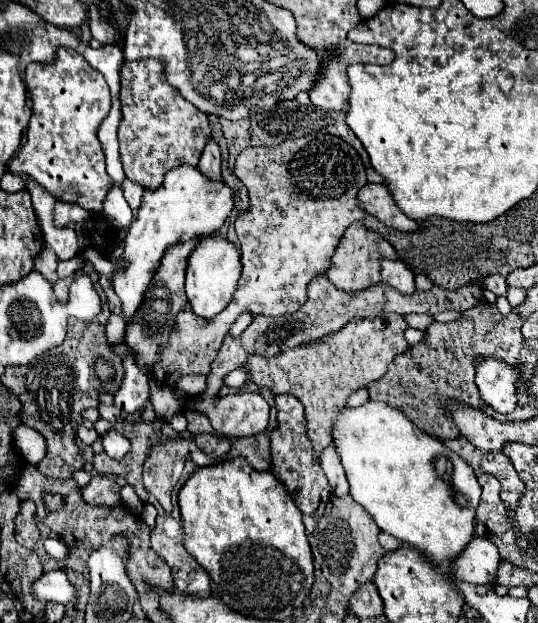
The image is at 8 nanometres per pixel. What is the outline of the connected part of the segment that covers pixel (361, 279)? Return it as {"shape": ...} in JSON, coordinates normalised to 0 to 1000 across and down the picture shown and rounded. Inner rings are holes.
{"shape":[[[656,356],[634,379],[634,388],[630,388],[623,408],[615,411],[615,430],[608,433],[608,443],[634,465],[686,462],[708,449],[708,443],[704,443],[704,417],[708,414],[738,414],[734,398],[701,372],[678,366],[671,356]]]}

